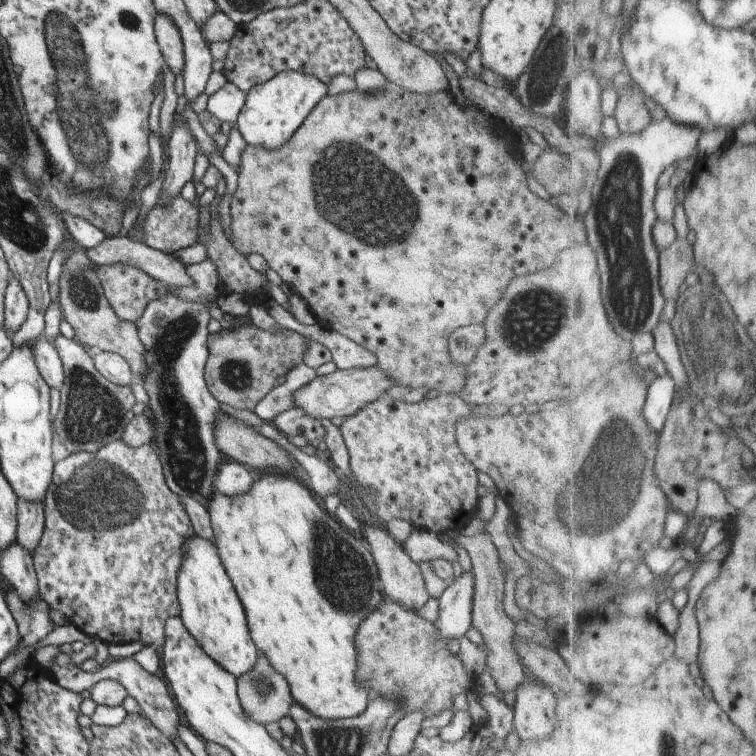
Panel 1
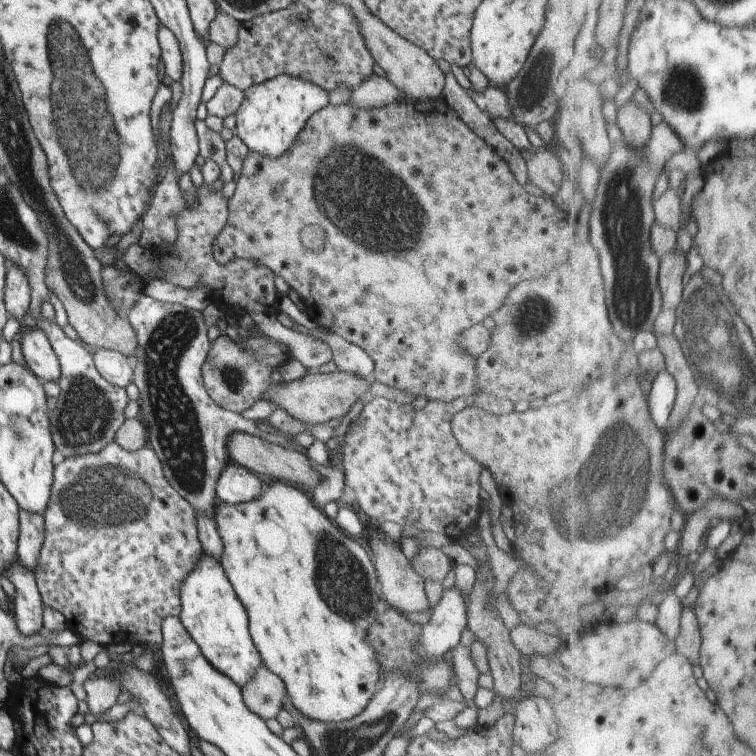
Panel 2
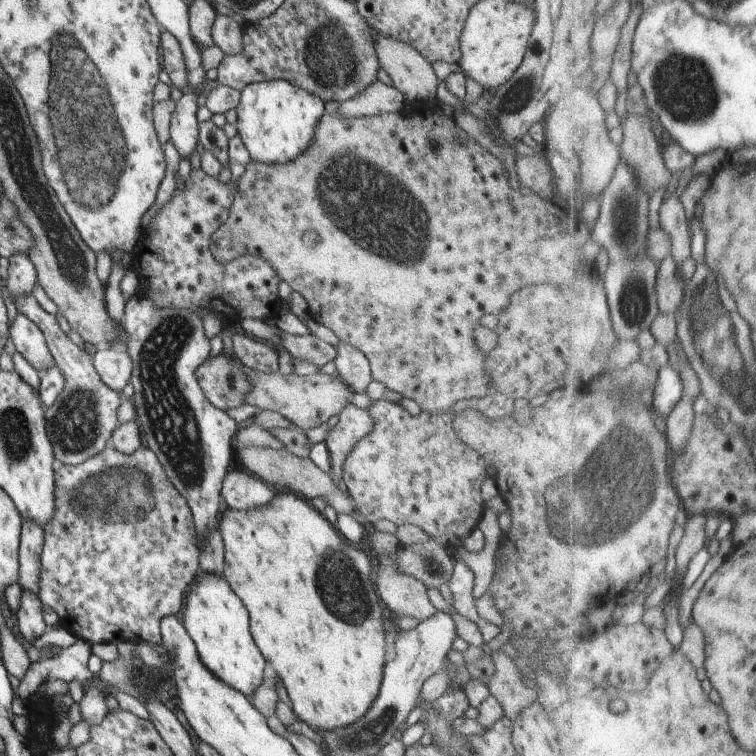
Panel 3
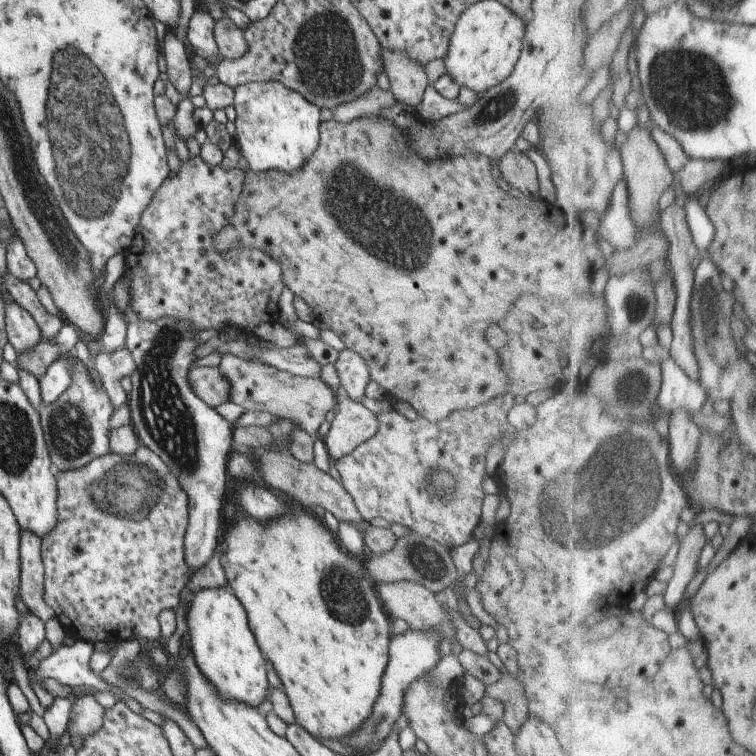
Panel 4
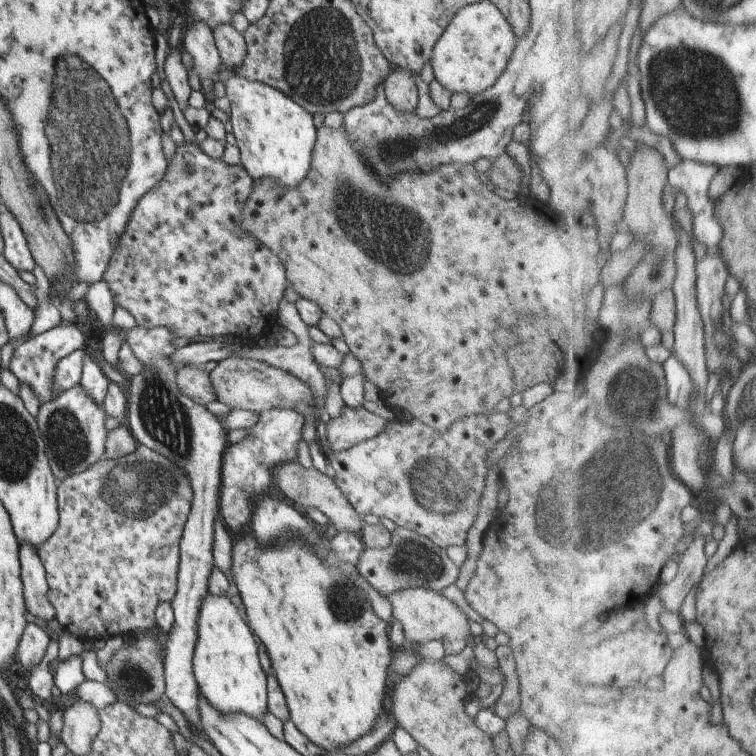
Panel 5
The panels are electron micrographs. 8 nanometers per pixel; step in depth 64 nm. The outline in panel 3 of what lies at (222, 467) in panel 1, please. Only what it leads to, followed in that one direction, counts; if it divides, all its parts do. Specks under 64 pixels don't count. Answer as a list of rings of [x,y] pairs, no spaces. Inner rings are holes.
[[[234,464],[220,486],[220,496],[229,509],[252,509],[264,505],[273,495],[273,490],[259,477]]]

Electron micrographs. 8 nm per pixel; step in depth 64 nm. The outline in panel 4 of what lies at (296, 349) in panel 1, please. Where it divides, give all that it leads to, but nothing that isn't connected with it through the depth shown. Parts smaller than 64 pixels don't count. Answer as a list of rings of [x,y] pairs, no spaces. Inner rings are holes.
[[[218,366],[191,367],[187,376],[194,395],[207,406],[215,409],[230,400],[230,384]]]

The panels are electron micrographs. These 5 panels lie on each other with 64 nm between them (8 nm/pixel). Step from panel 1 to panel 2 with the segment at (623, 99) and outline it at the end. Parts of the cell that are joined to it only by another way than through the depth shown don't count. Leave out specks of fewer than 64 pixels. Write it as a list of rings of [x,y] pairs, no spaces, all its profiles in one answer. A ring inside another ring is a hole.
[[[629,99],[618,109],[618,122],[623,138],[636,149],[642,149],[652,135],[651,113]]]

